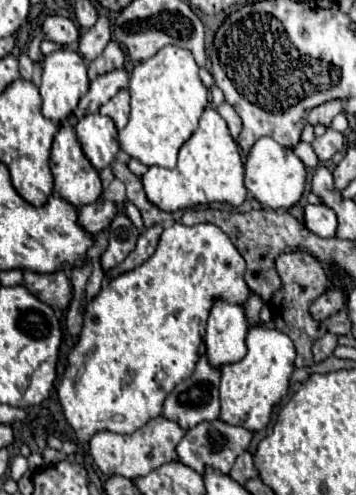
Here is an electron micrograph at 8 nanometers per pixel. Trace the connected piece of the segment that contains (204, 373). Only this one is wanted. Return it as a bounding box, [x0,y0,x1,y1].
[163,356,221,428]

